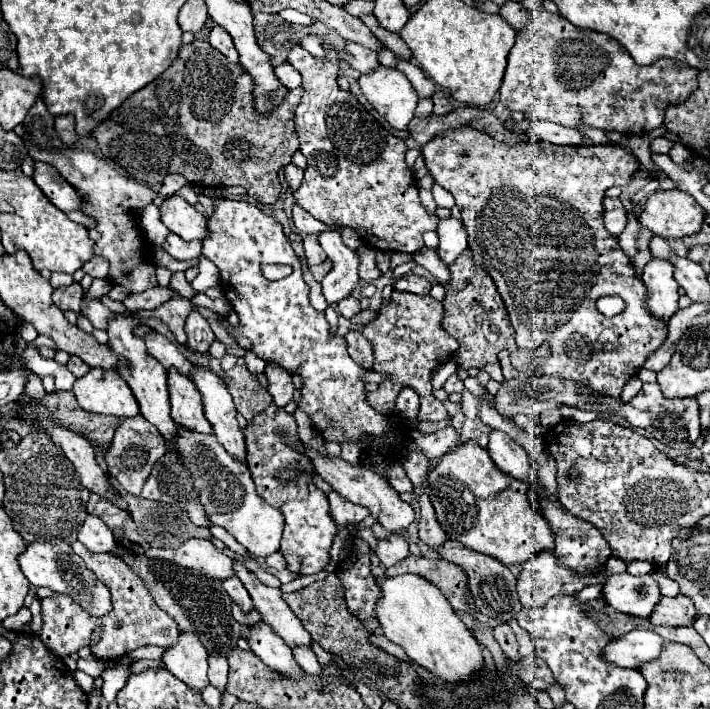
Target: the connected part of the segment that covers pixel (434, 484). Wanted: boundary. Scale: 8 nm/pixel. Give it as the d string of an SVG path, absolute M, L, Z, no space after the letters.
M476 440L462 442L454 446L450 452L442 456L442 460L432 468L428 474L428 494L430 502L434 504L436 518L450 540L464 544L470 550L494 556L502 560L502 564L524 564L532 560L540 550L554 550L554 530L550 528L548 520L542 516L542 510L532 508L532 488L528 482L514 480L500 472L492 462L490 454L480 448Z

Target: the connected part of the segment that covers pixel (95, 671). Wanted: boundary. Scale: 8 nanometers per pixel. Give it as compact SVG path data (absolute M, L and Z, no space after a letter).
M90 656L88 660L82 660L82 658L78 658L78 670L82 670L82 672L86 672L86 674L90 674L90 676L100 676L102 672L104 672L104 660L100 660L100 658L96 658L96 656Z

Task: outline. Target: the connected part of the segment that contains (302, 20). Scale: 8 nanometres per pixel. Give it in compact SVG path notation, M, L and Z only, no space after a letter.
M282 10L280 16L288 22L294 22L294 24L312 24L314 22L310 16L304 16L302 12L296 12L296 10Z

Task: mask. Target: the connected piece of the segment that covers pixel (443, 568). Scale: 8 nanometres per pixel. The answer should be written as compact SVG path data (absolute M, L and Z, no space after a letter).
M412 554L406 560L386 568L386 576L390 578L406 572L424 576L426 580L436 584L456 612L470 612L468 576L466 572L462 572L462 568L442 558L424 558L424 556L412 556Z

